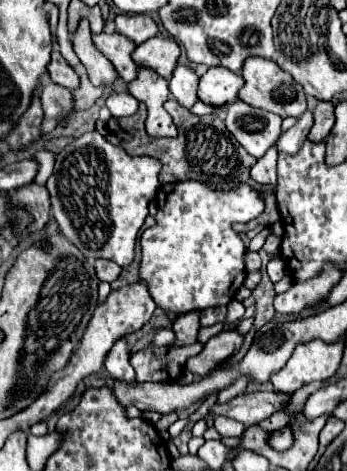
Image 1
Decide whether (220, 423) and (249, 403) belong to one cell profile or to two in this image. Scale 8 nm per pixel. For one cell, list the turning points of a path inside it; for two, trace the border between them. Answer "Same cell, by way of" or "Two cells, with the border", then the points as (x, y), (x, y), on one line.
Two cells, with the border (214, 416), (226, 415), (231, 419), (240, 421), (243, 425), (246, 425), (246, 427)

